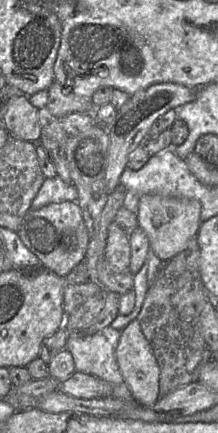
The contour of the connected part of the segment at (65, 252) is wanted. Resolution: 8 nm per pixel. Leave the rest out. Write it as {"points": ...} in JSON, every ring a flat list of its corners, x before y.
{"points":[[65,201,48,204,38,210,29,209,17,234,26,248,33,253,47,269,60,277,85,259,89,234,77,202]]}

